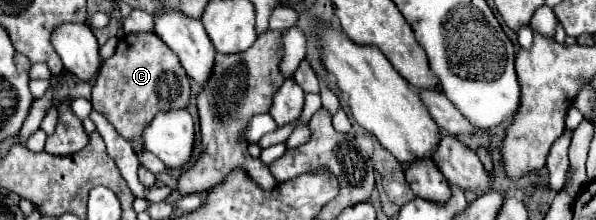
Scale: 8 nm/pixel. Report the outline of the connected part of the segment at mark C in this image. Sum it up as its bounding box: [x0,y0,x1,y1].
[92,32,190,150]

